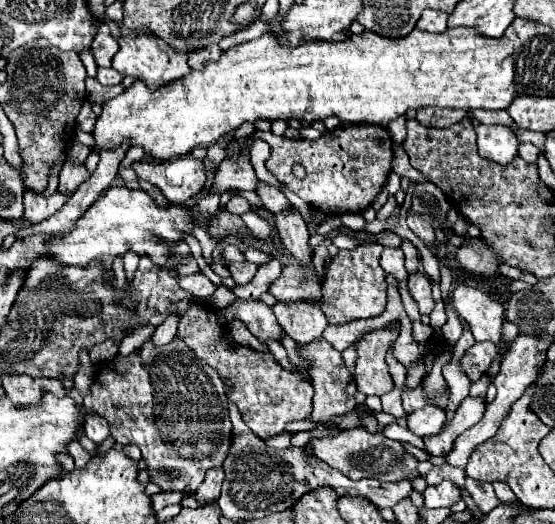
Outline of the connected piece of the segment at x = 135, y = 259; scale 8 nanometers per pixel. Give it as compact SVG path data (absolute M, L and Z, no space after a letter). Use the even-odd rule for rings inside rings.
M128 252L124 255L123 262L127 282L129 282L133 278L134 272L138 268L139 260L140 258L132 252Z

